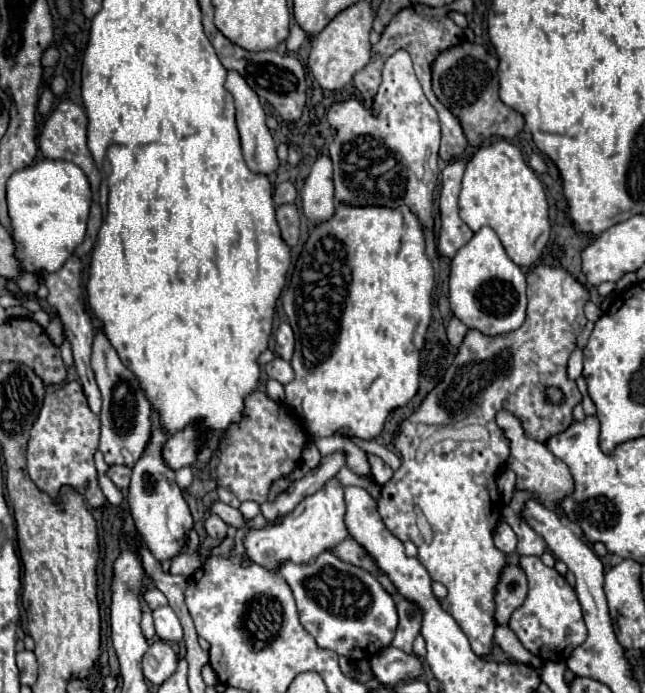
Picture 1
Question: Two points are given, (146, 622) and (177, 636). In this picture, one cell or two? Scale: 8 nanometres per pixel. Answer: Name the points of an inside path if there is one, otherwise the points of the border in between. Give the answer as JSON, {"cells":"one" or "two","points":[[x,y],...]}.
{"cells":"two","points":[[152,612],[156,631],[156,639]]}

